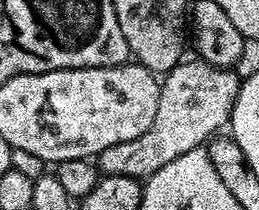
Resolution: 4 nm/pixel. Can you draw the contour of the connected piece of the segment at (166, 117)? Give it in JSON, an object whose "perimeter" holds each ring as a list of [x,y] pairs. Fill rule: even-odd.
{"perimeter":[[[193,58],[181,59],[180,63],[175,64],[168,73],[160,80],[160,97],[158,98],[158,110],[154,114],[154,122],[150,122],[150,130],[138,138],[130,138],[130,142],[122,142],[102,150],[94,157],[94,164],[103,175],[106,176],[125,176],[144,182],[149,176],[153,176],[166,162],[174,162],[182,154],[190,150],[201,147],[210,137],[221,131],[220,128],[229,123],[234,102],[238,98],[242,80],[238,75],[235,76],[231,67],[216,67],[206,61]]]}

